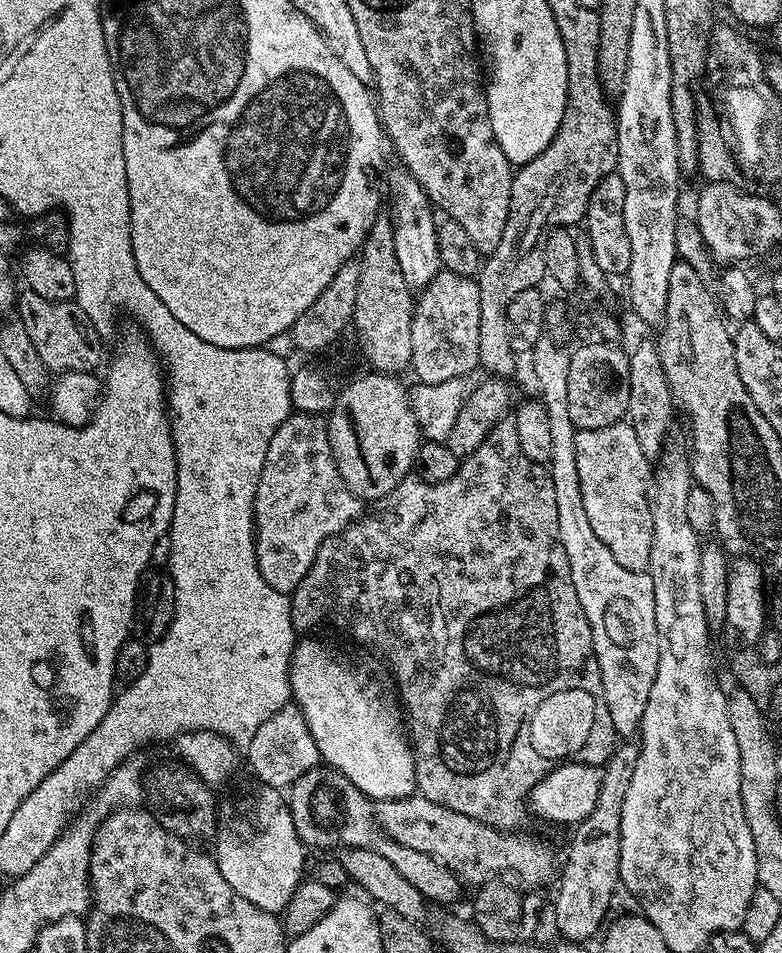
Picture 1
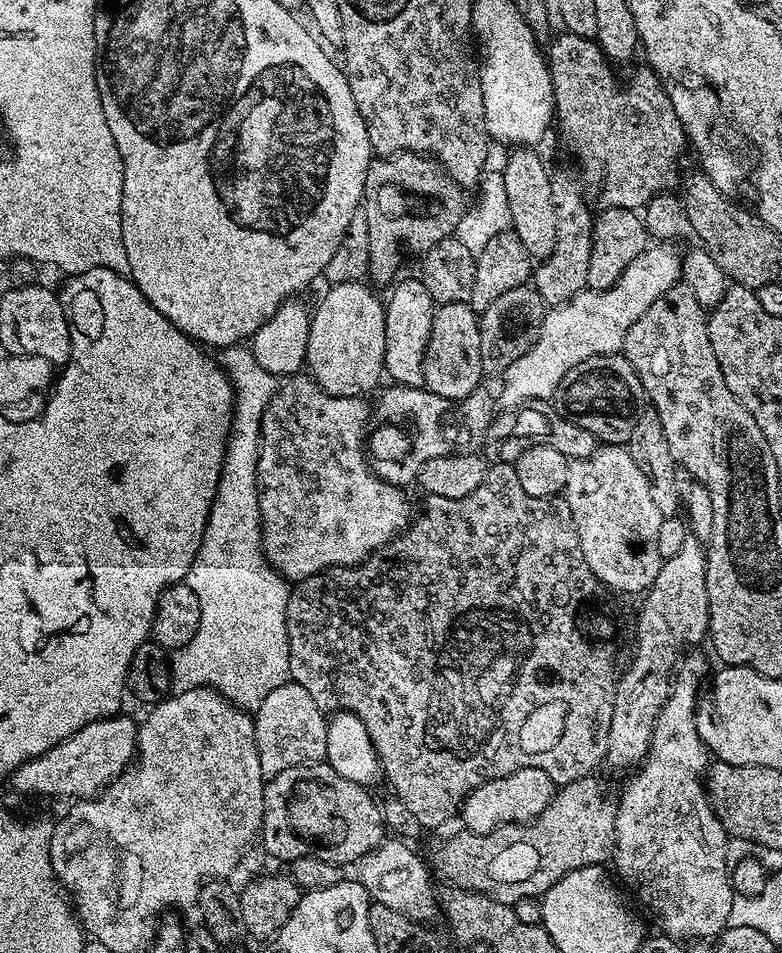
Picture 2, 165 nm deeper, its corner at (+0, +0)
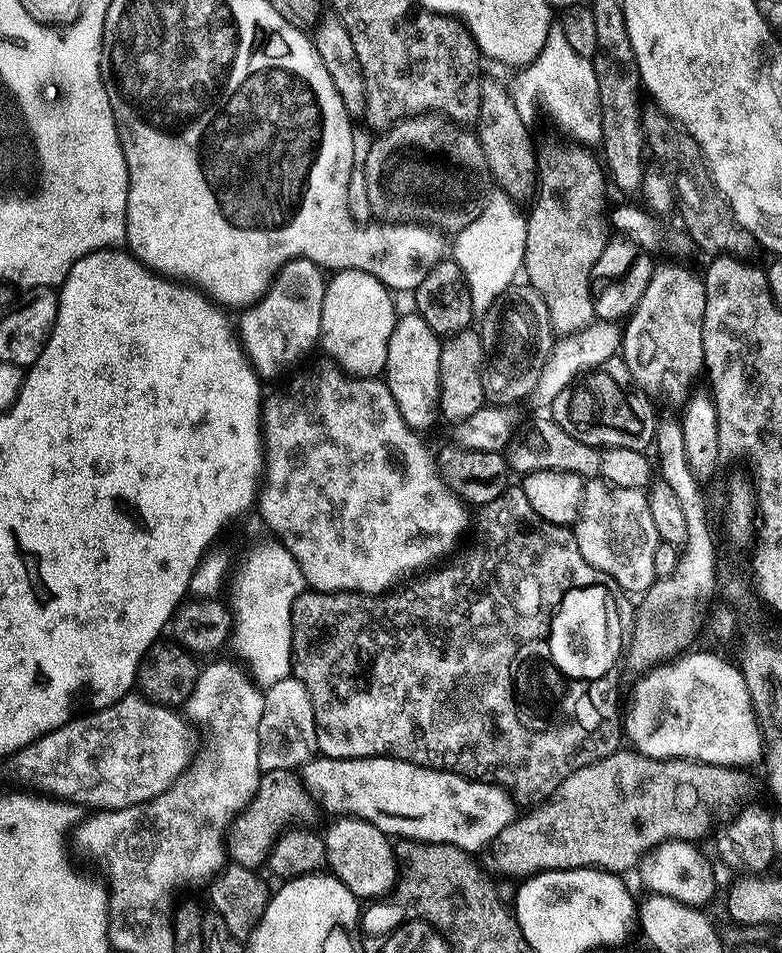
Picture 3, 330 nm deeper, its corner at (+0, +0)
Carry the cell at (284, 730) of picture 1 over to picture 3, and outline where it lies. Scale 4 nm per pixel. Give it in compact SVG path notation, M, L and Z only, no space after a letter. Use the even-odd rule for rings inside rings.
M293 675L287 676L282 682L274 682L274 686L270 686L264 692L262 722L258 722L258 766L261 773L270 770L299 769L305 762L313 759L316 751L316 715L306 686Z

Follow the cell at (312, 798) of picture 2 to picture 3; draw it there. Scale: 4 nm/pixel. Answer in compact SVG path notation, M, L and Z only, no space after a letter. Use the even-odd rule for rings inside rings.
M270 770L261 773L259 786L253 798L237 816L234 817L225 835L225 853L235 864L253 870L259 869L267 861L271 848L282 829L289 825L296 812L296 800L305 799L303 781L295 771Z

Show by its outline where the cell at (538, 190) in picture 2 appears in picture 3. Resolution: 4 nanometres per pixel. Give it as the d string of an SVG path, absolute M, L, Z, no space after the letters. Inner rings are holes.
M481 79L480 109L474 124L474 131L486 154L493 181L513 198L531 197L537 187L538 157L532 150L532 138L528 134L529 121L518 114L518 106L514 106L514 98L507 83Z

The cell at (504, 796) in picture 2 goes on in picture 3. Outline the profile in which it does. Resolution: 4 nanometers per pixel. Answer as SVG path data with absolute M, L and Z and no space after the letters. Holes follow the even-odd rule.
M317 755L315 758L305 762L299 769L298 776L303 781L305 793L309 797L320 800L320 804L328 812L333 812L333 817L341 816L357 816L360 820L370 822L374 826L378 826L378 830L382 830L390 838L406 838L410 840L422 840L426 843L442 843L452 844L454 847L461 848L464 852L471 854L478 853L479 848L487 849L491 845L492 840L502 830L506 830L506 826L512 823L518 815L518 806L512 799L511 795L505 789L501 788L495 782L485 782L483 780L470 780L466 776L460 776L457 772L444 772L440 768L427 768L421 764L412 764L409 760L395 760L393 756L363 756L362 758L346 758L339 760L338 758L330 758L329 756Z

